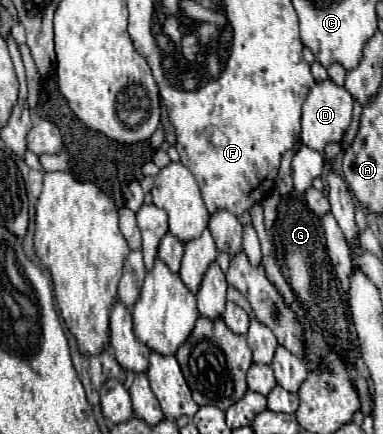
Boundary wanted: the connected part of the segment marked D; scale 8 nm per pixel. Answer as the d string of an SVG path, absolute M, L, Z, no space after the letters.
M330 79L316 83L302 105L302 133L300 133L302 143L318 153L322 153L328 143L338 143L352 121L352 105L354 99L344 87L338 87Z

